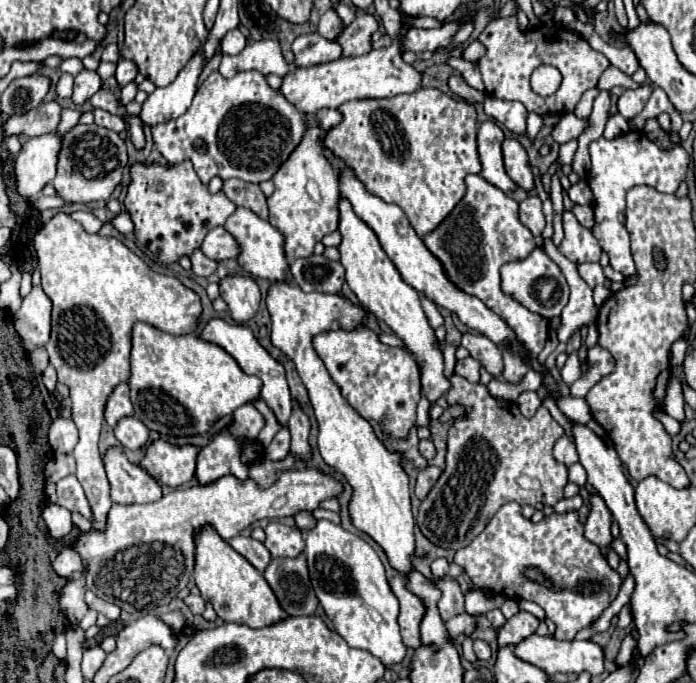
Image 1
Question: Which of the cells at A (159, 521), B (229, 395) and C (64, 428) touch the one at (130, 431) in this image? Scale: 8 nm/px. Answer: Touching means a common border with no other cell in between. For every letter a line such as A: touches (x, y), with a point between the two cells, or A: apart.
A: apart
B: touches (142, 422)
C: apart

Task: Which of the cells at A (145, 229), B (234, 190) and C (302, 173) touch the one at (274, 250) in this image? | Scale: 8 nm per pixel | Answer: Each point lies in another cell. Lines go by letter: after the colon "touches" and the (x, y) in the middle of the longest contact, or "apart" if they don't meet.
A: touches (230, 215)
B: touches (252, 212)
C: touches (283, 239)

